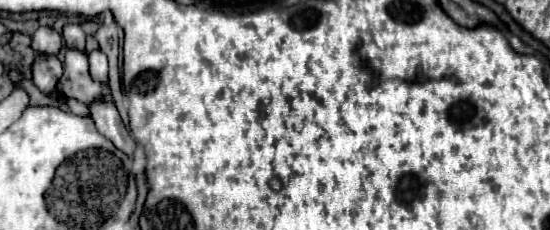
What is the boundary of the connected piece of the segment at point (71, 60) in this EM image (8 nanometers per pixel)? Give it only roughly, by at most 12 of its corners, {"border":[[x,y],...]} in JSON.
{"border":[[69,48],[59,88],[93,104],[105,96],[89,72],[85,52]]}

